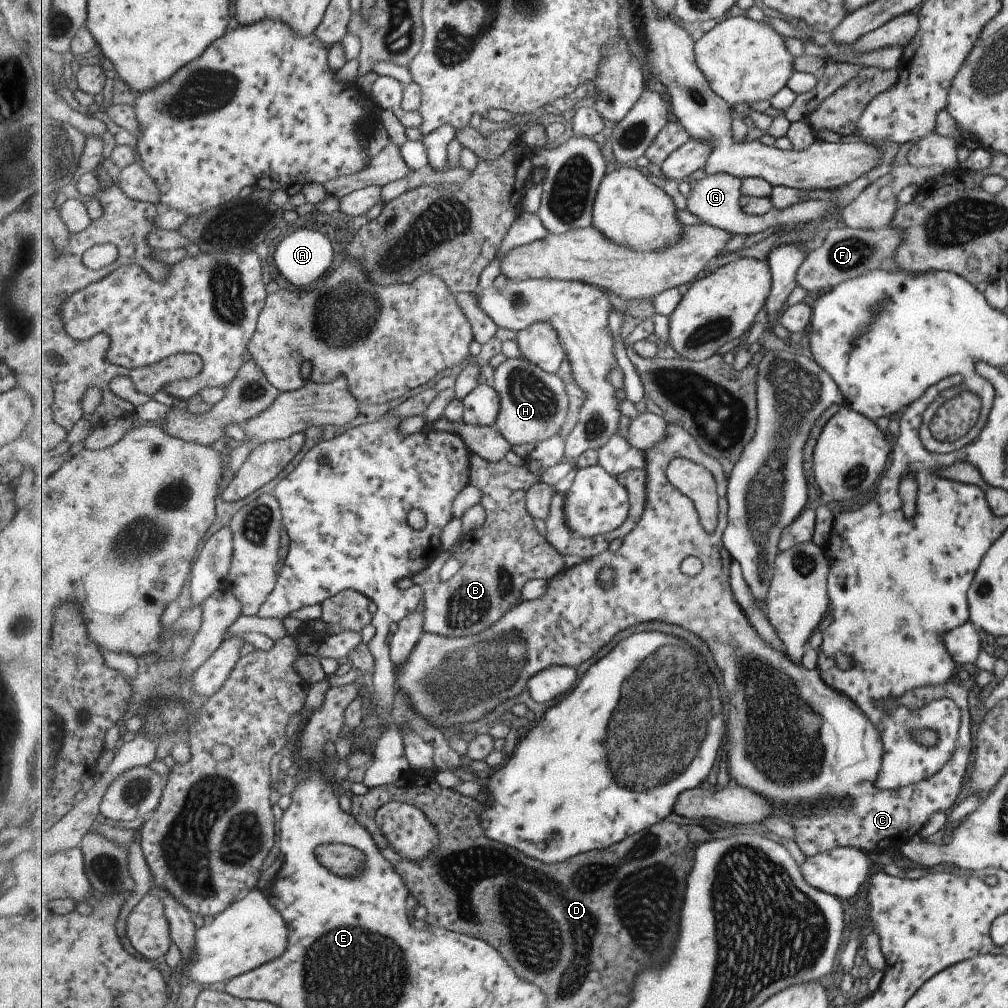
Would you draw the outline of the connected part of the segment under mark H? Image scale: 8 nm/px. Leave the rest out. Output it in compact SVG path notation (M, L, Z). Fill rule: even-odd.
M525 358L507 359L495 369L494 387L501 399L501 410L495 427L513 448L541 444L563 430L569 418L571 402L565 382L556 373L548 373Z

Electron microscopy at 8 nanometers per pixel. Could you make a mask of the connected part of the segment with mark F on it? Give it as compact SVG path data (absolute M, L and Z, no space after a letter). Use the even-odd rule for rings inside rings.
M891 224L880 229L836 228L828 232L823 243L804 256L796 279L798 286L806 291L829 290L840 282L861 276L873 269L891 264L896 248L902 242L904 232Z

